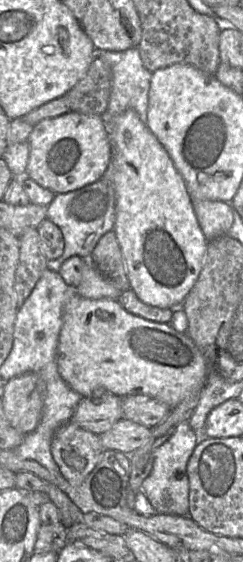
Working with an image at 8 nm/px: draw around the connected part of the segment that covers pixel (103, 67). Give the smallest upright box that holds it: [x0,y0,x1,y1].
[66,48,118,115]

